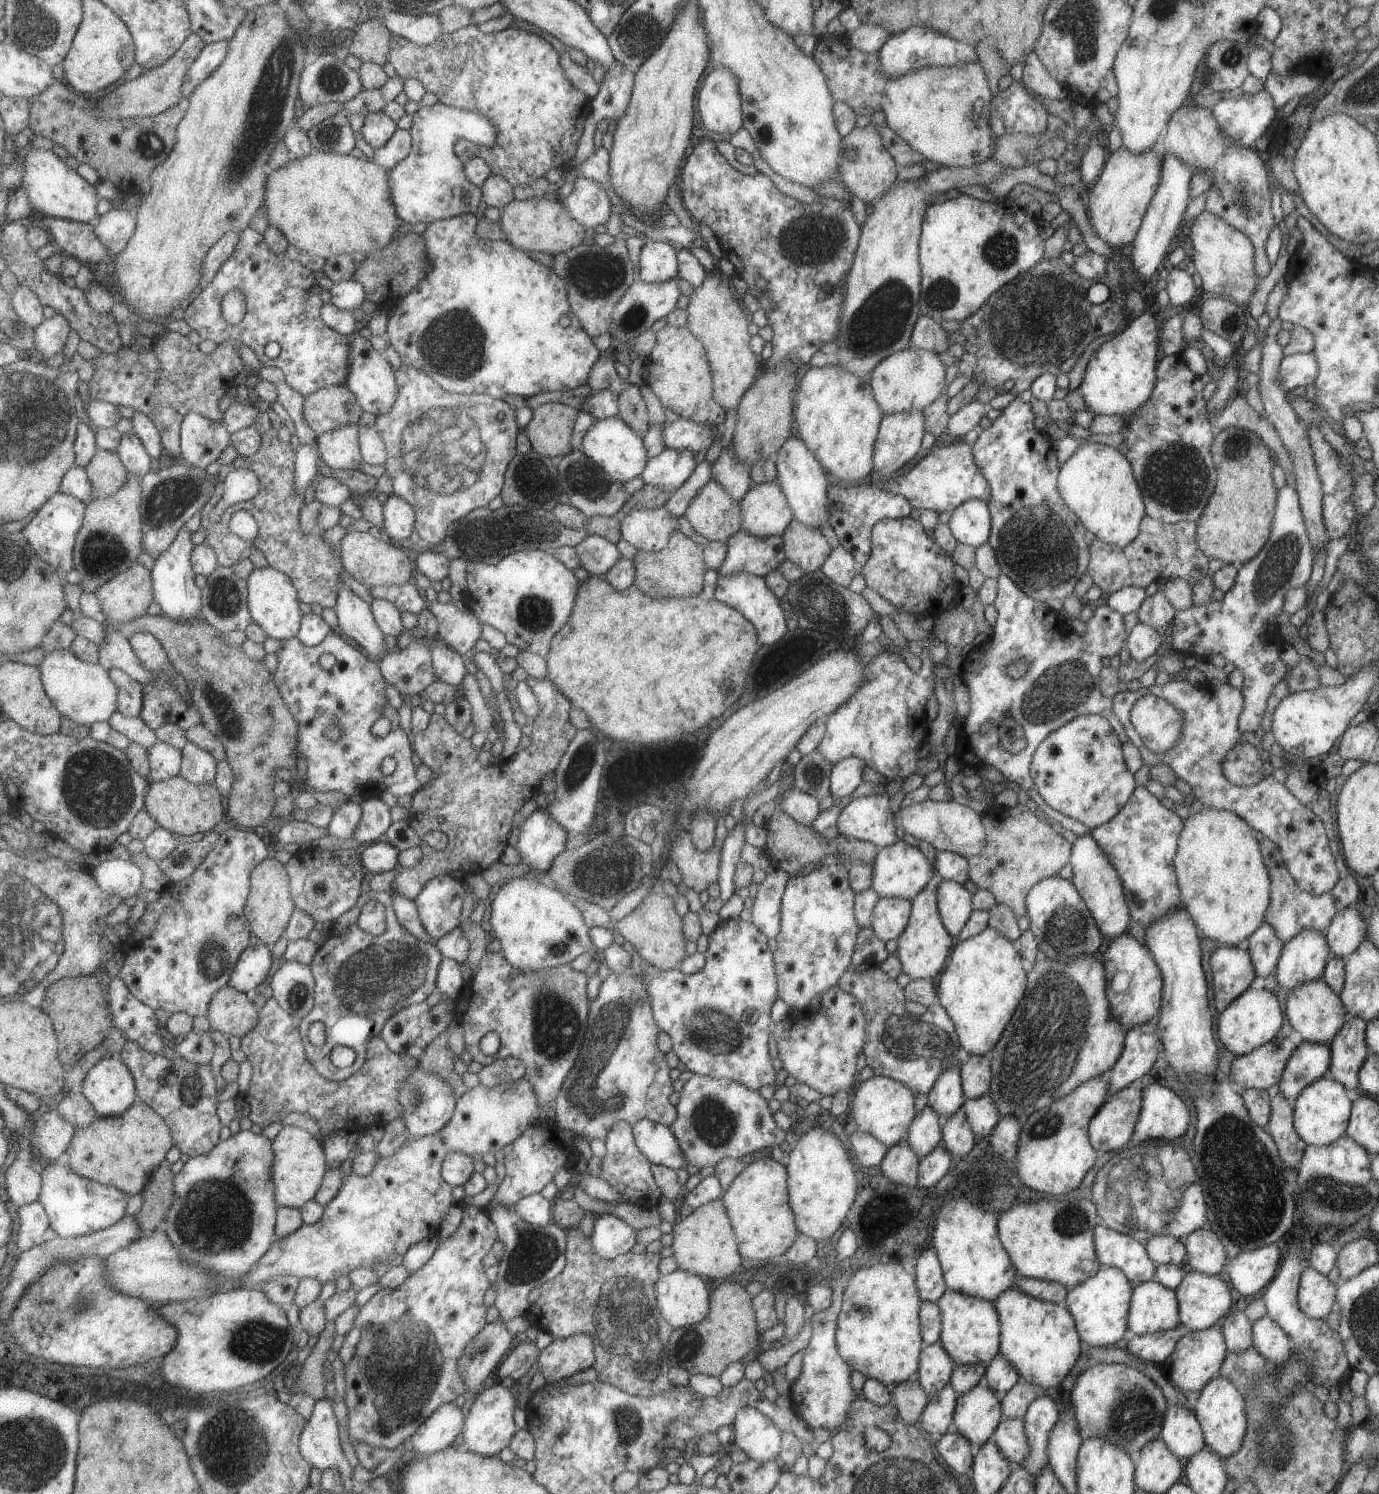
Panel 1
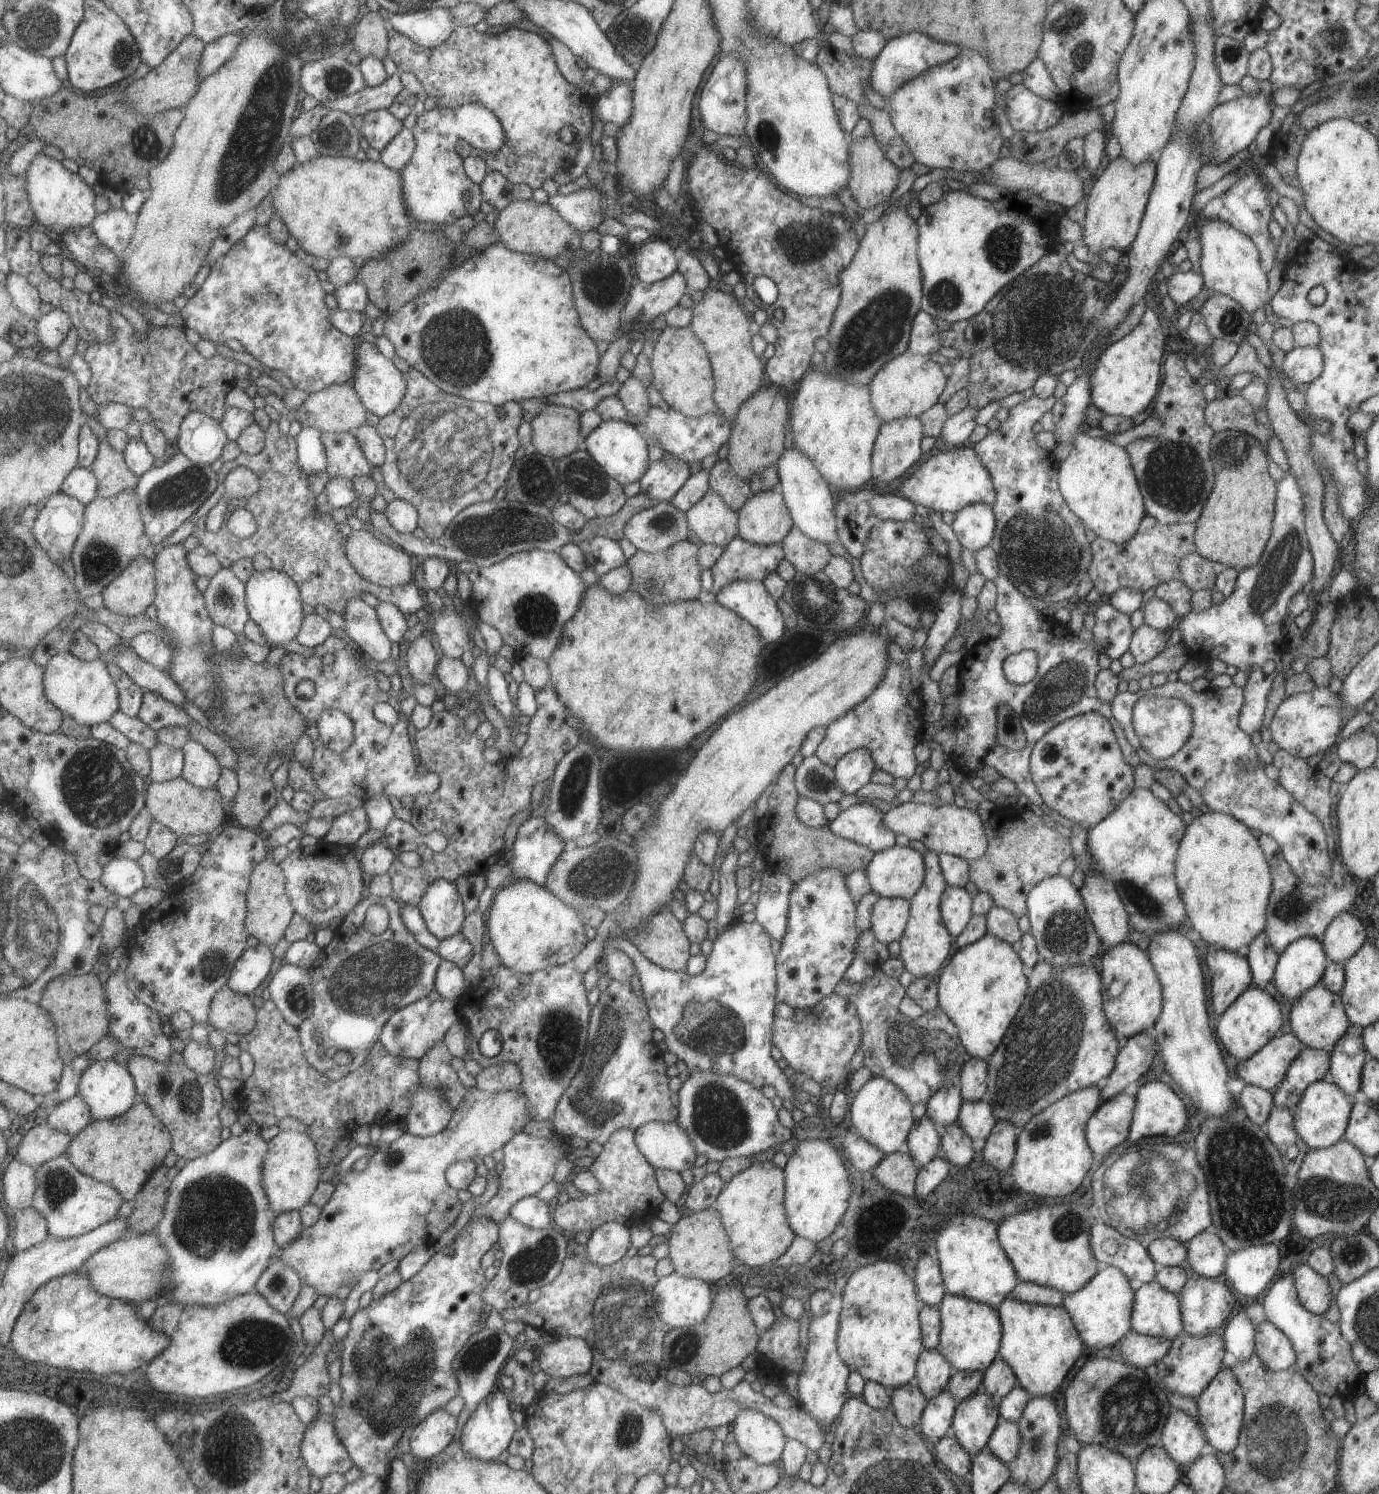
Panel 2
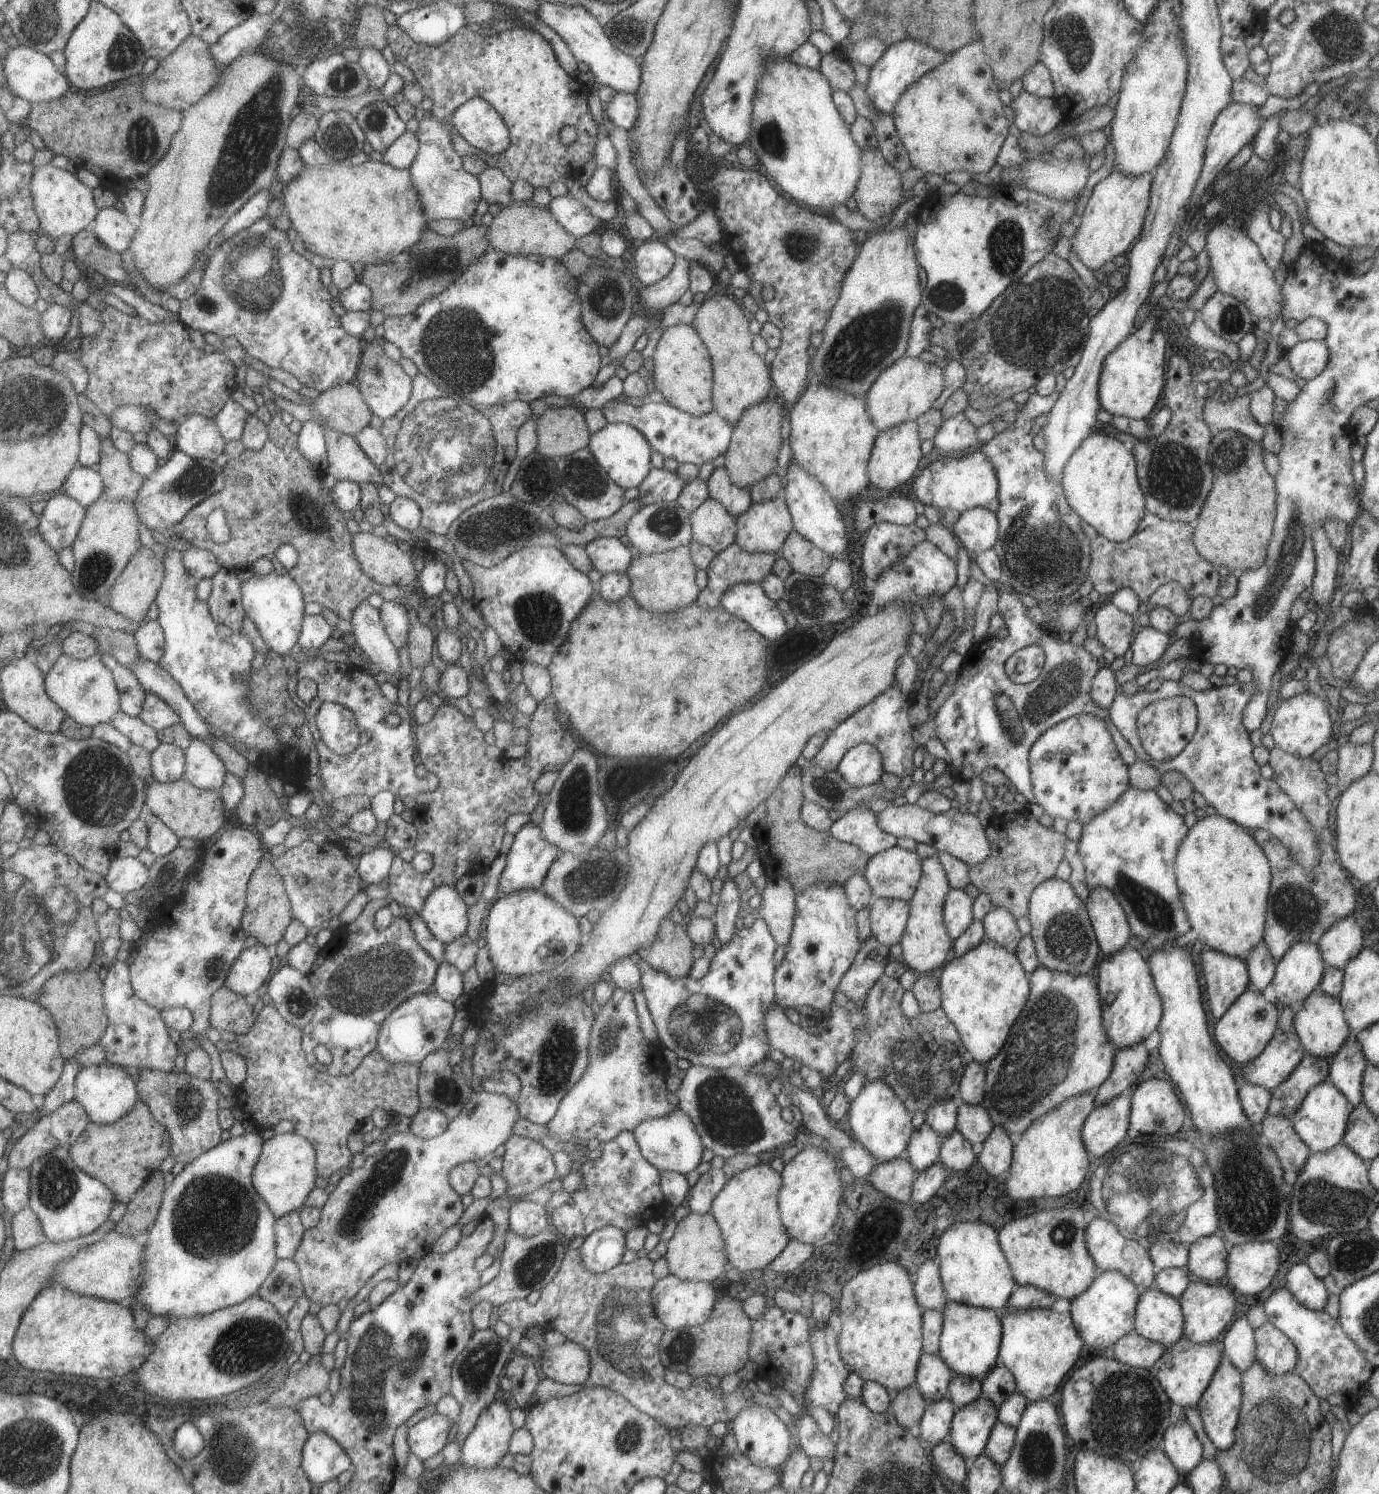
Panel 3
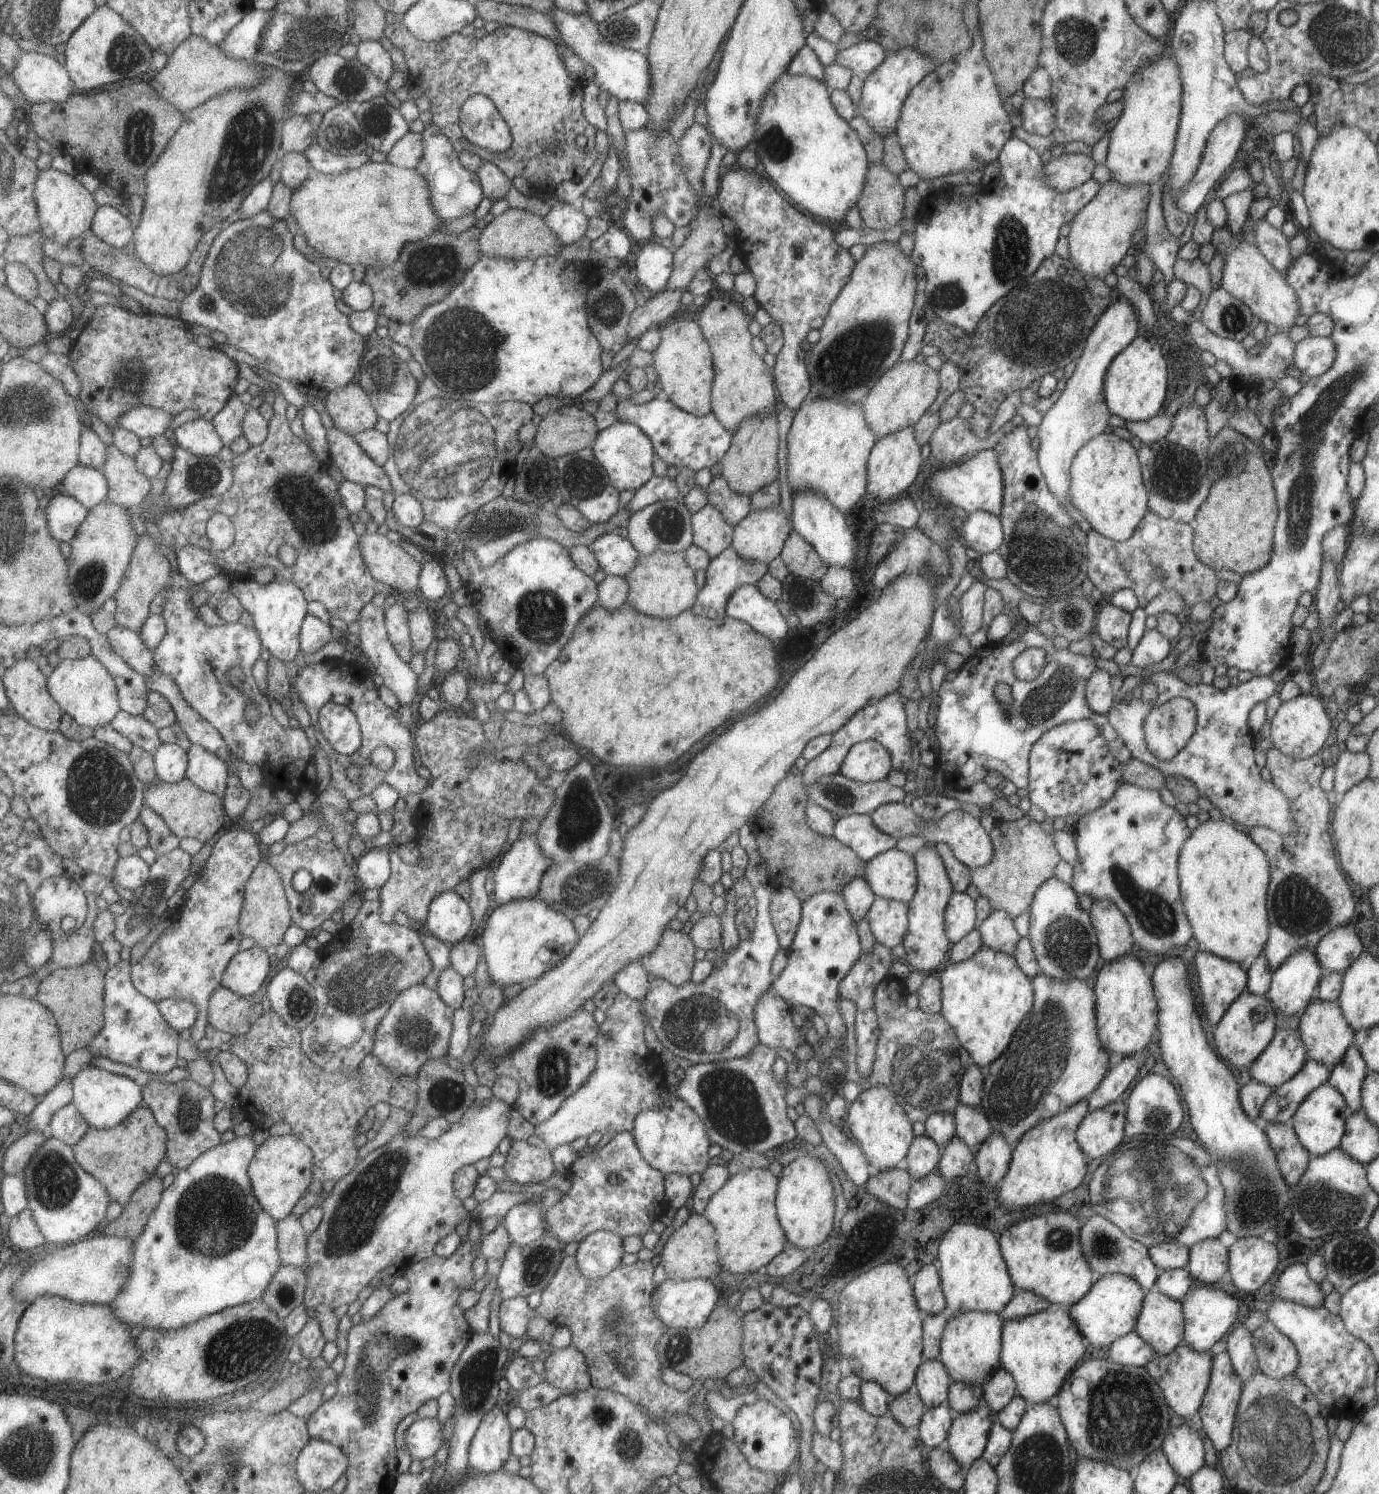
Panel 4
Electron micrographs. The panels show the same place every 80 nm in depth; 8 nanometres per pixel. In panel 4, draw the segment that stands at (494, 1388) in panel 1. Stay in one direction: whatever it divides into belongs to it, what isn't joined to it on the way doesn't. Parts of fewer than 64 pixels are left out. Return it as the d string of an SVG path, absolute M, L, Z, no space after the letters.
M496 1405L481 1418L467 1447L467 1462L471 1471L486 1475L502 1469L510 1455L512 1433L505 1415Z

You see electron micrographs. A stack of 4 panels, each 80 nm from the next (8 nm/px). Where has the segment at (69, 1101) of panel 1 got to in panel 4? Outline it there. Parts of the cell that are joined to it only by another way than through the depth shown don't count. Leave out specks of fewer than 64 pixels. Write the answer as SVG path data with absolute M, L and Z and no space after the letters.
M73 1101L58 1110L49 1124L50 1136L57 1137L72 1147L85 1136L90 1127L90 1122Z

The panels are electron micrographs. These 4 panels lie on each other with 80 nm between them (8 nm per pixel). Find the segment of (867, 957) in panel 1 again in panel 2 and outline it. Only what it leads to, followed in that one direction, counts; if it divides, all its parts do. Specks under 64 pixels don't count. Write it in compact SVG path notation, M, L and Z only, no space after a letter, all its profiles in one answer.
M870 928L859 932L854 946L854 957L845 969L842 979L850 983L861 982L879 969L887 958L889 953L886 944L879 942Z

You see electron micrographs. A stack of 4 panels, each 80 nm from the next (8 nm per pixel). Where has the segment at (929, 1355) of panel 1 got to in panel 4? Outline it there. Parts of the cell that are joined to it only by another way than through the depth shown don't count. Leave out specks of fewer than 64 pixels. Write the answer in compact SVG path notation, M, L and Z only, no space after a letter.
M923 1359L916 1368L914 1388L928 1409L946 1402L951 1378L937 1359Z

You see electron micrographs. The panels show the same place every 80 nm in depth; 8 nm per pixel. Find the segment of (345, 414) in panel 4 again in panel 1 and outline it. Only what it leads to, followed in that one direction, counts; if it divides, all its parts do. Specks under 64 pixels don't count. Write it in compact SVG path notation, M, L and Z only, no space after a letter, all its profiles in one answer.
M345 383L319 389L307 396L304 404L306 421L319 435L358 423L363 411L360 399Z

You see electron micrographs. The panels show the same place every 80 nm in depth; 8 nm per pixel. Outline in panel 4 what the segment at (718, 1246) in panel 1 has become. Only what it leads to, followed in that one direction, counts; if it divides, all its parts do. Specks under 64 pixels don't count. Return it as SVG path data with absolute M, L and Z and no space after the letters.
M693 1211L687 1220L668 1237L660 1252L666 1278L676 1281L691 1279L709 1279L717 1275L721 1266L716 1253L716 1236L713 1225L703 1214Z

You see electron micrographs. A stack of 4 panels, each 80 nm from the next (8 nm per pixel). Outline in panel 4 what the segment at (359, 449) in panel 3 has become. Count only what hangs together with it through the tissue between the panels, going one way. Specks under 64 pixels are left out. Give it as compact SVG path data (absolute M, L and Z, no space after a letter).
M333 426L328 429L328 441L329 464L336 465L345 480L362 484L365 488L376 486L394 492L387 471L365 452L354 435Z

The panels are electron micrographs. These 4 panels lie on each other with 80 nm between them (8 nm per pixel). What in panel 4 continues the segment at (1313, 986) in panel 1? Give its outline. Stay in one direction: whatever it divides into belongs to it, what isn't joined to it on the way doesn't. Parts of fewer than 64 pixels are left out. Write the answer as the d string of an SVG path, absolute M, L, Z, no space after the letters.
M1313 998L1303 1012L1299 1014L1297 1030L1304 1044L1307 1058L1320 1062L1329 1069L1341 1060L1347 1047L1354 1042L1355 1031L1343 1018L1341 1009L1336 1001Z

